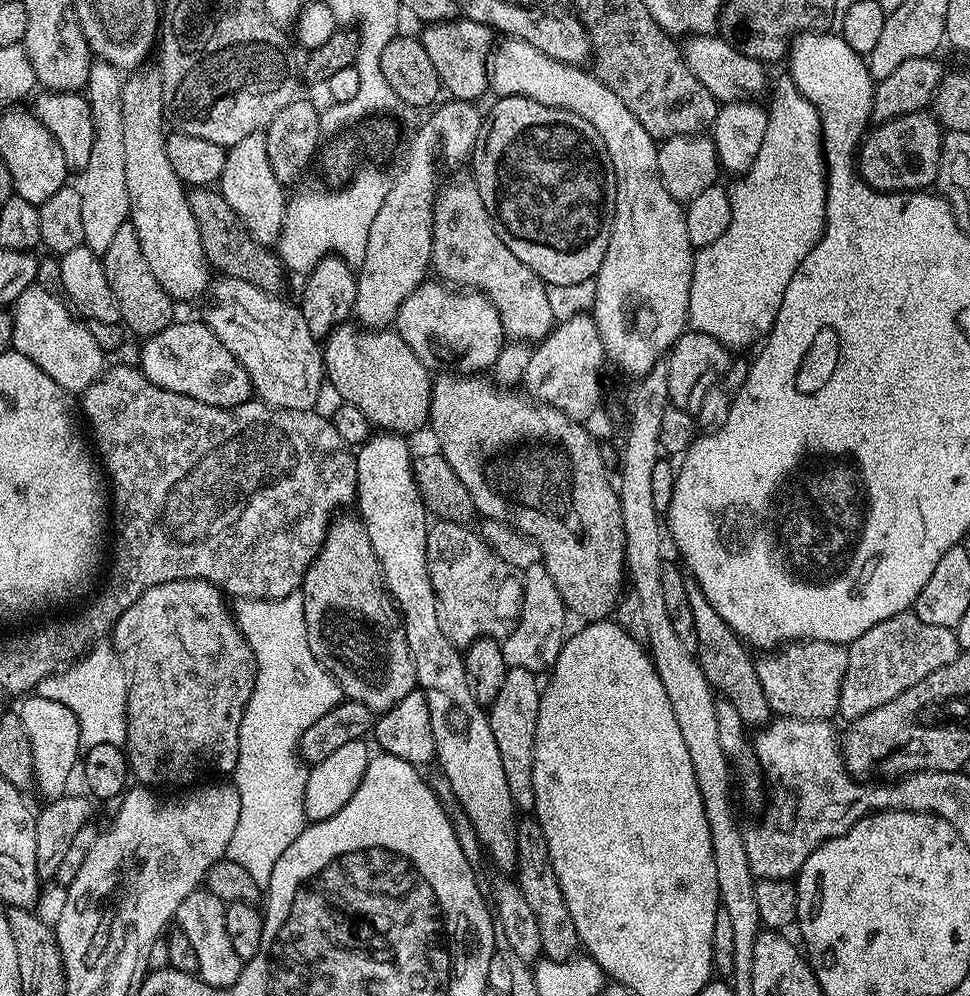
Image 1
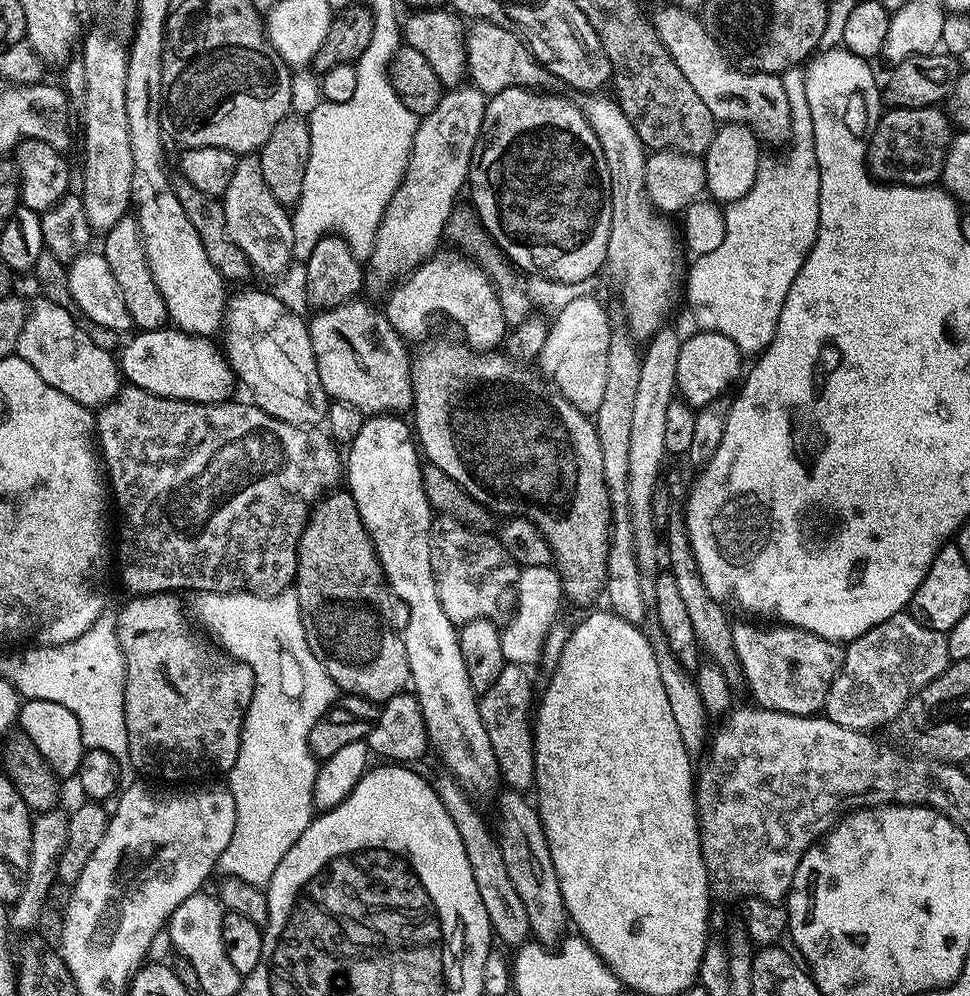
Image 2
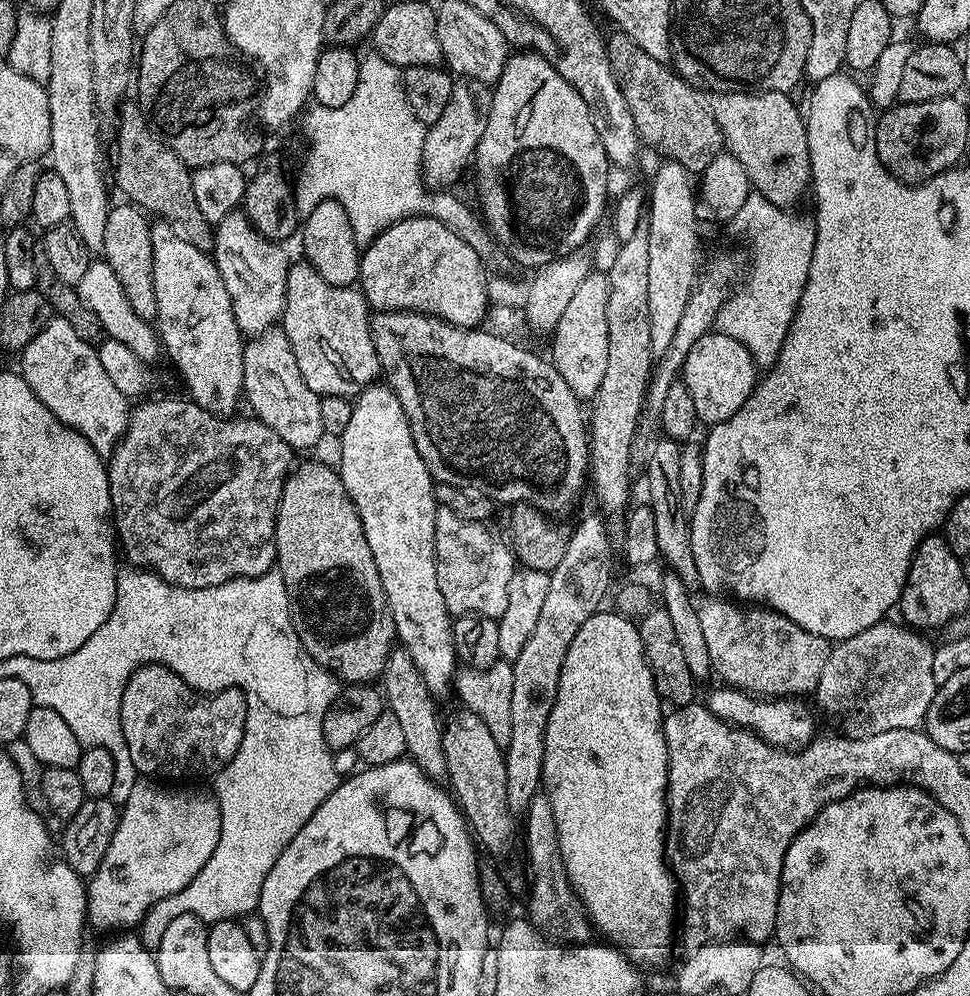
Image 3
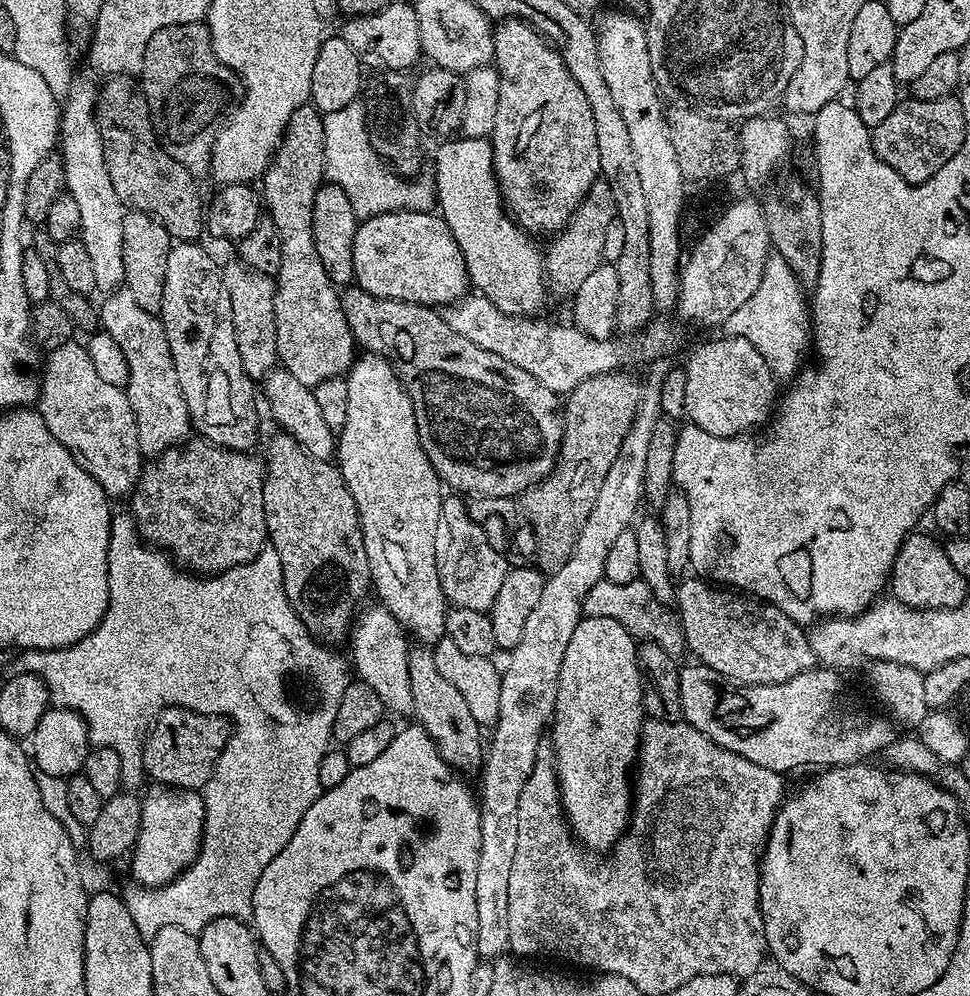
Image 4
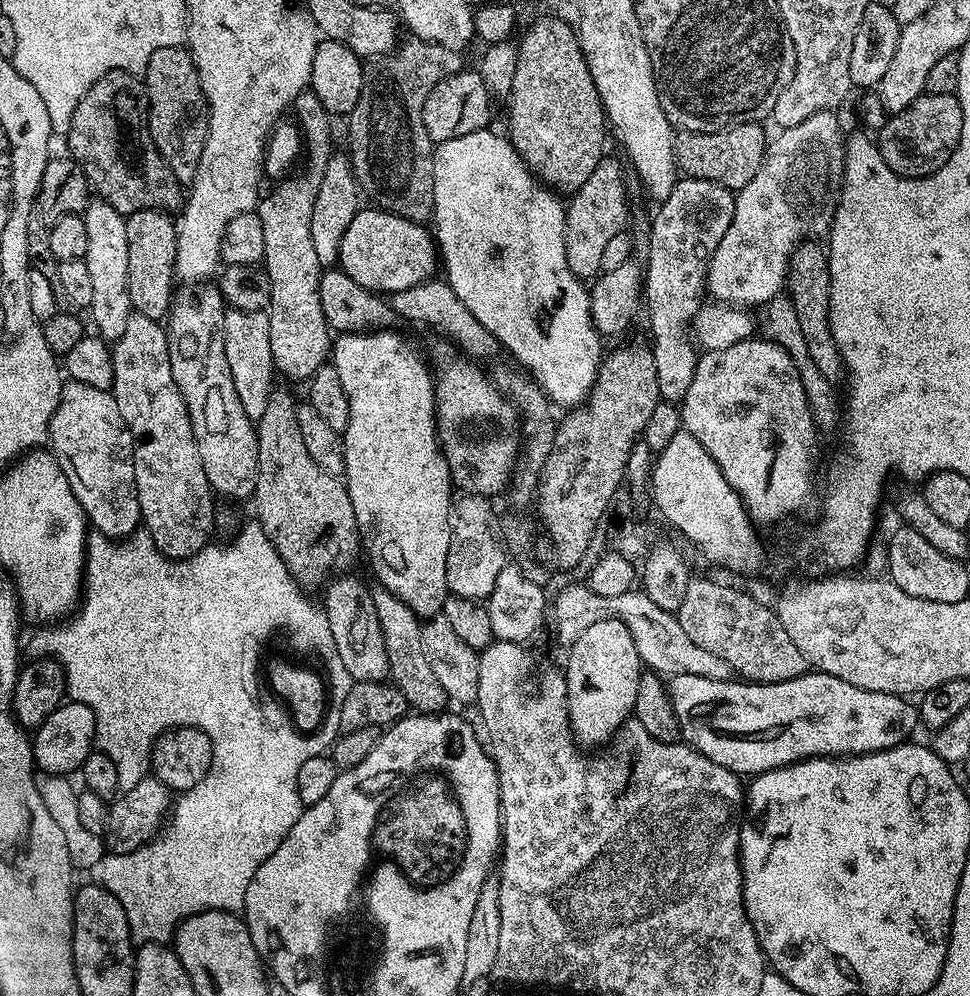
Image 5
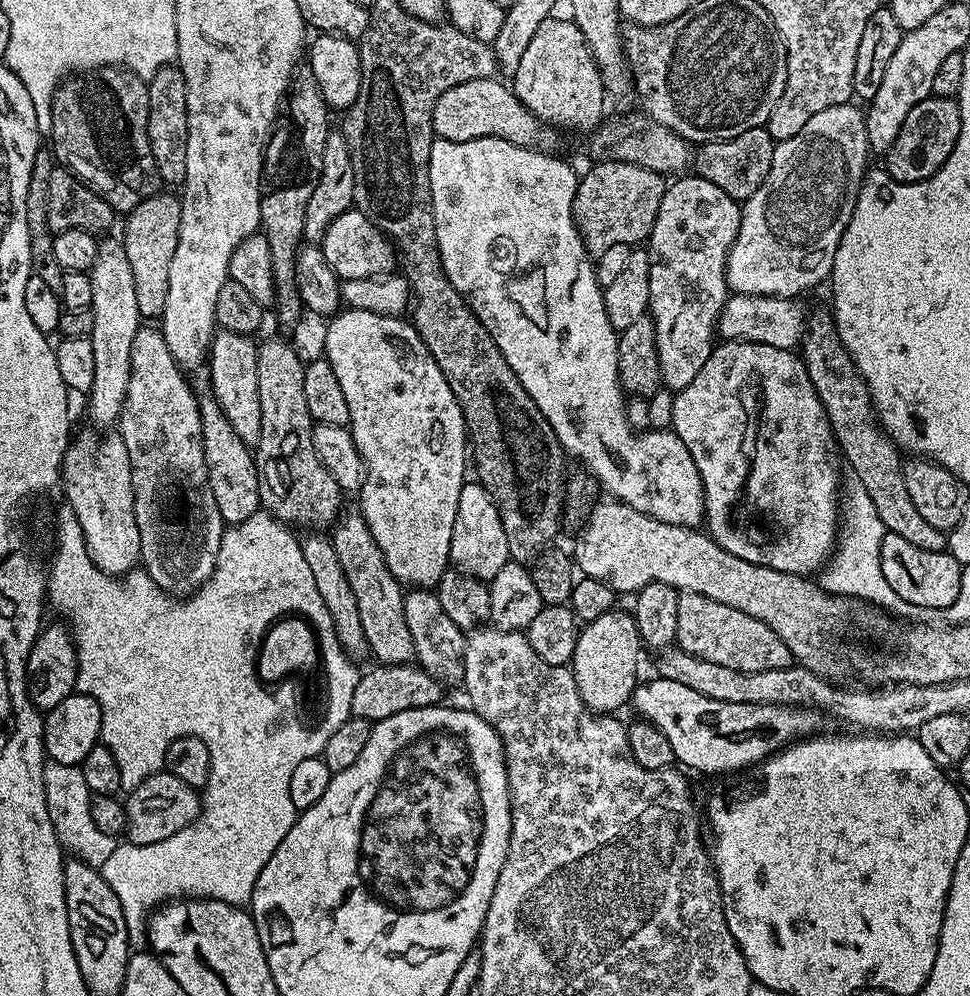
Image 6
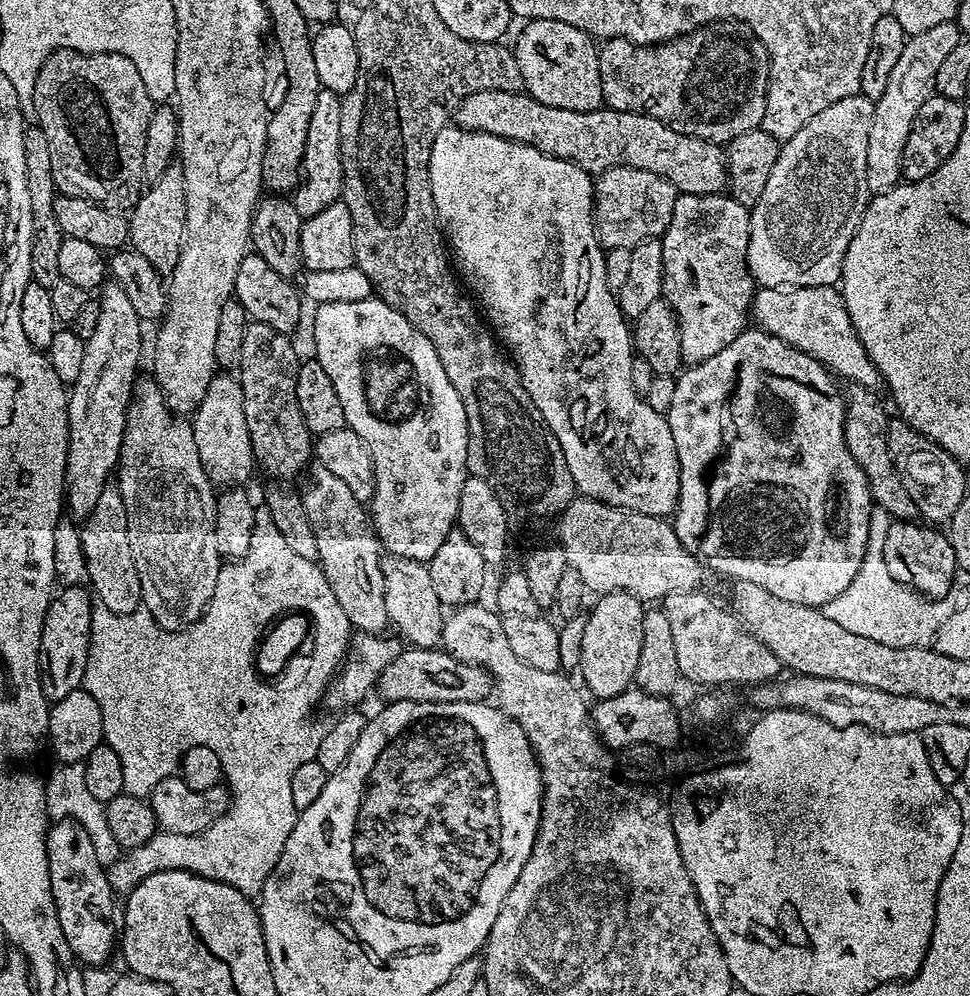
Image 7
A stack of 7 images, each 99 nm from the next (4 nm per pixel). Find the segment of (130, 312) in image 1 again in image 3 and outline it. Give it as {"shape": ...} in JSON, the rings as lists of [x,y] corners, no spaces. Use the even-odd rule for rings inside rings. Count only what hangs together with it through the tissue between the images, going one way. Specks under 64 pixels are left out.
{"shape":[[[113,203],[108,210],[102,259],[110,266],[110,270],[114,270],[118,282],[122,282],[130,310],[134,310],[138,318],[152,322],[158,314],[158,298],[154,298],[154,250],[150,242],[152,224],[149,217],[135,204],[119,203]]]}

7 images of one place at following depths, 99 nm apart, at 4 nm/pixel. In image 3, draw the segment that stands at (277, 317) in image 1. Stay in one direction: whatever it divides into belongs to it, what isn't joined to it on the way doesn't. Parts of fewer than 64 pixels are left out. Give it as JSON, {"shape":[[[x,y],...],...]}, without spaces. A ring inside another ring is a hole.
{"shape":[[[270,327],[245,343],[243,399],[252,407],[251,415],[270,426],[294,450],[312,448],[320,439],[325,439],[320,397],[306,386],[283,327]]]}

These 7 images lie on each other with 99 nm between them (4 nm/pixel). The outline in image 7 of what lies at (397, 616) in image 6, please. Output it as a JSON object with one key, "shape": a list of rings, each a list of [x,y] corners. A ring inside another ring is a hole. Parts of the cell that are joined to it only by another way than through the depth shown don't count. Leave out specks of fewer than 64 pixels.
{"shape":[[[319,462],[311,465],[307,476],[308,485],[302,488],[302,495],[314,526],[314,538],[318,538],[318,563],[326,582],[330,582],[334,598],[338,598],[356,632],[383,633],[389,627],[386,578],[382,574],[382,545],[372,527],[369,509]]]}

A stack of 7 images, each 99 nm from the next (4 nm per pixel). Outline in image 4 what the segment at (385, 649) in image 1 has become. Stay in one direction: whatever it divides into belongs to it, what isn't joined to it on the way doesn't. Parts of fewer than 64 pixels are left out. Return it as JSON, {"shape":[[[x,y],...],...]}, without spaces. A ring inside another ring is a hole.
{"shape":[[[280,430],[277,433],[277,436],[268,444],[268,456],[266,455],[266,467],[264,469],[262,502],[264,503],[264,513],[266,514],[268,540],[270,541],[270,546],[274,550],[278,550],[278,558],[282,558],[282,578],[284,579],[286,598],[290,602],[292,609],[298,614],[298,618],[306,626],[306,630],[314,639],[319,640],[325,646],[340,646],[336,644],[342,643],[343,640],[345,643],[349,639],[352,625],[356,619],[356,613],[361,605],[369,599],[367,596],[370,596],[370,577],[372,571],[366,558],[366,546],[362,538],[362,526],[360,525],[358,506],[354,502],[354,498],[350,494],[346,482],[340,477],[340,469],[335,463],[314,458],[309,452],[304,451],[298,441],[288,432]]]}

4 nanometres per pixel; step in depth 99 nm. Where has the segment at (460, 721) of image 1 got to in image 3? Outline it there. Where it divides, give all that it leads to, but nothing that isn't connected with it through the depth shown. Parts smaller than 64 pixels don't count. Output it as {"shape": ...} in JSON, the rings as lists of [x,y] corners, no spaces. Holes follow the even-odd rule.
{"shape":[[[377,382],[371,388],[367,388],[359,396],[355,397],[352,405],[352,413],[350,414],[350,426],[346,426],[346,430],[339,436],[338,444],[340,444],[340,464],[338,463],[338,471],[340,473],[340,481],[346,486],[346,490],[350,494],[350,498],[354,502],[354,506],[360,515],[360,521],[364,527],[366,534],[366,542],[370,542],[370,554],[374,554],[374,566],[378,566],[380,577],[382,578],[382,586],[386,590],[386,598],[388,605],[392,611],[394,618],[394,626],[396,627],[396,635],[399,643],[410,654],[410,658],[414,662],[414,666],[418,670],[418,674],[422,674],[422,682],[426,682],[428,691],[433,697],[441,698],[447,692],[451,693],[454,688],[454,677],[458,671],[458,661],[456,658],[456,647],[454,646],[454,638],[452,637],[452,621],[453,617],[446,606],[446,598],[442,598],[442,590],[438,590],[438,574],[436,573],[436,551],[434,550],[434,518],[436,517],[437,502],[436,489],[432,475],[428,472],[426,462],[422,462],[422,458],[418,454],[418,450],[414,446],[414,438],[412,431],[408,425],[406,414],[402,410],[402,402],[392,393],[391,388],[383,383]]]}

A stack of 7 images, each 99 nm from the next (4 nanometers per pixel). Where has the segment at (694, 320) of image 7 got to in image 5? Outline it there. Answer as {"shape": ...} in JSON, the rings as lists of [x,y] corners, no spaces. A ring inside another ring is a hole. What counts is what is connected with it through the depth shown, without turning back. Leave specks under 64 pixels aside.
{"shape":[[[680,178],[668,197],[659,201],[656,217],[651,217],[648,269],[646,266],[642,272],[642,300],[646,312],[648,308],[648,324],[652,327],[650,347],[658,370],[661,401],[683,401],[690,382],[694,382],[698,349],[690,335],[692,319],[705,303],[708,264],[714,250],[718,250],[718,242],[722,242],[722,234],[730,230],[735,205],[735,195],[721,184]]]}

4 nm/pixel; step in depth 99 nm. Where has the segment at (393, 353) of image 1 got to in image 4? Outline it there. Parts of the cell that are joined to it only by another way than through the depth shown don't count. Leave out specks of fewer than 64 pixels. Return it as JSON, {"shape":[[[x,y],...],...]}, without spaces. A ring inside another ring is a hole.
{"shape":[[[311,103],[298,106],[298,110],[290,114],[284,138],[262,177],[262,204],[267,219],[278,230],[282,250],[280,265],[274,273],[276,355],[283,368],[310,389],[318,382],[326,382],[326,378],[344,376],[358,356],[357,342],[350,334],[340,305],[341,293],[326,274],[322,262],[318,262],[318,249],[314,246],[314,194],[318,194],[321,184],[325,183],[325,150],[323,115]]]}

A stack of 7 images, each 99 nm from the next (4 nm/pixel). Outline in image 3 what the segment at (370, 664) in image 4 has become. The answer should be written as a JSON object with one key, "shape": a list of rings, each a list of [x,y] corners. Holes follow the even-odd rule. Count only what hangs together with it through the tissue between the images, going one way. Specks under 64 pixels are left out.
{"shape":[[[402,646],[393,647],[392,653],[384,667],[382,677],[382,695],[386,701],[387,711],[392,712],[398,722],[402,722],[402,730],[406,737],[407,755],[413,764],[417,764],[427,776],[440,782],[447,777],[446,754],[442,750],[441,721],[436,721],[436,704],[426,682],[422,682],[422,674],[414,666],[410,654]]]}

